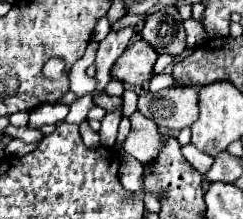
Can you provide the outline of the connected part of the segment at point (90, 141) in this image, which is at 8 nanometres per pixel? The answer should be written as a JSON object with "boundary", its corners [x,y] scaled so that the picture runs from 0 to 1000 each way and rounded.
{"boundary":[[[346,553],[346,562],[329,571],[329,607],[337,607],[346,662],[354,662],[362,680],[387,680],[387,671],[412,671],[412,662],[420,662],[420,653],[412,653],[412,616],[362,580],[362,553]]]}

